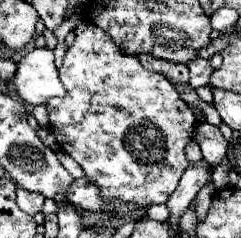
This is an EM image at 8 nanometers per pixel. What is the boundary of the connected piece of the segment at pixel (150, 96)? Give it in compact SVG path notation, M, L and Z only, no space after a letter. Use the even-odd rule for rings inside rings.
M80 22L74 32L76 40L66 50L64 64L60 68L60 80L68 94L64 98L50 98L46 102L50 112L48 128L54 132L62 150L82 166L86 178L100 188L100 194L106 200L116 198L122 202L122 206L114 208L112 214L124 216L152 204L164 204L188 168L184 148L192 140L196 126L190 106L164 76L144 70L136 56L122 54L110 36L98 26Z

